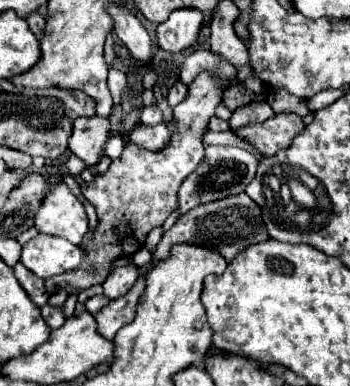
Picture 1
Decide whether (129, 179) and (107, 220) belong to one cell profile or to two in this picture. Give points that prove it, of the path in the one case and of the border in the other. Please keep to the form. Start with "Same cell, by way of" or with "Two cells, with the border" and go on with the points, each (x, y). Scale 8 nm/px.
Same cell, by way of (124, 202)

